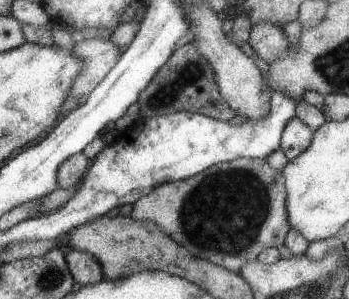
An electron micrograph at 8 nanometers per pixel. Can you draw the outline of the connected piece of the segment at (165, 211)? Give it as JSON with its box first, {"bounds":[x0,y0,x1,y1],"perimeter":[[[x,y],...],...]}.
{"bounds":[126,157,291,274],"perimeter":[[[239,157],[211,165],[192,177],[156,186],[128,207],[126,212],[137,221],[155,222],[172,239],[188,247],[193,255],[233,271],[233,274],[240,274],[241,266],[256,260],[265,249],[283,246],[291,229],[285,208],[287,201],[288,188],[282,171],[273,170],[265,159]]]}

